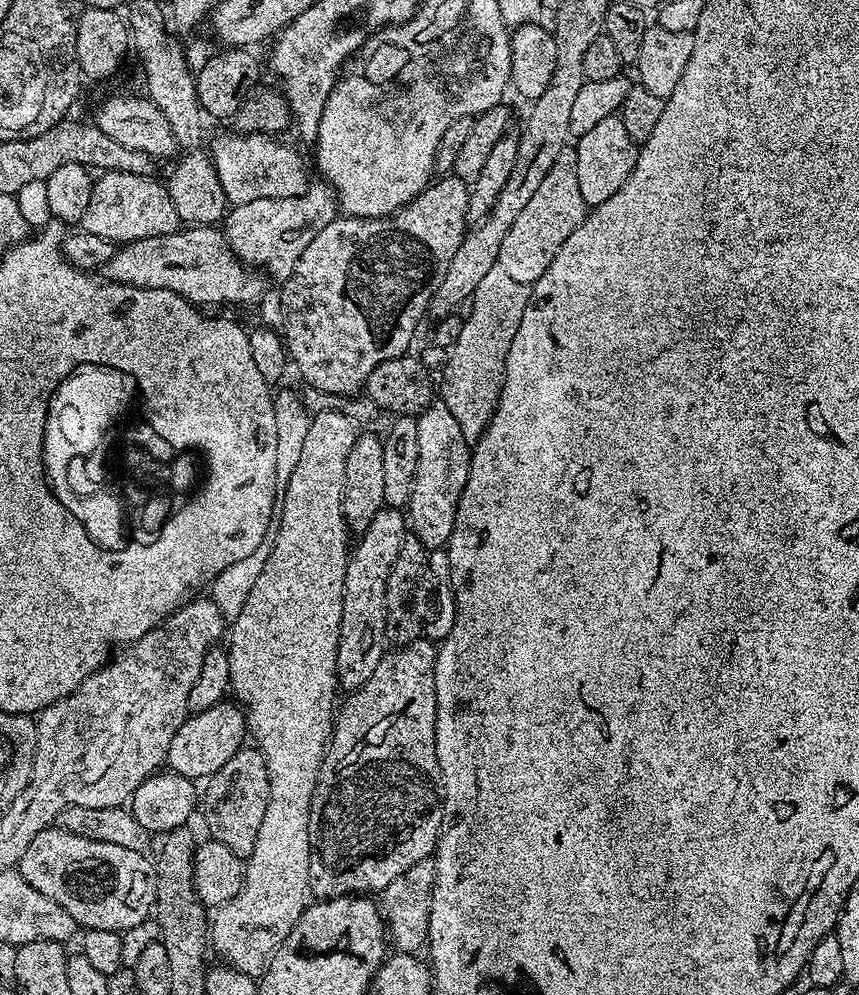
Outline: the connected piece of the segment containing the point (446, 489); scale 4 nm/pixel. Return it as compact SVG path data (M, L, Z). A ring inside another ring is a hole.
M434 402L416 416L418 426L418 470L414 474L414 494L406 509L411 535L424 543L425 548L444 548L454 530L454 518L458 514L458 502L462 490L466 490L466 478L470 478L470 462L473 445L462 434L458 418L443 404Z

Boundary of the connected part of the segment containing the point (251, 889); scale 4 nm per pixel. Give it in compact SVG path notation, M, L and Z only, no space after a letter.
M322 411L311 417L309 429L306 435L306 442L303 443L302 458L298 461L298 466L294 469L294 474L290 477L289 485L286 486L286 498L282 502L281 514L278 517L278 527L274 532L274 539L270 544L268 561L266 566L262 566L262 574L254 582L250 594L246 598L246 606L238 614L238 618L231 621L230 635L226 640L228 657L230 658L230 682L232 683L230 692L235 703L246 710L246 732L254 739L255 747L259 748L264 755L266 770L270 774L270 802L266 802L266 815L262 817L262 826L258 829L258 838L254 842L254 850L246 858L243 865L244 884L233 900L215 909L210 920L210 944L213 949L220 951L221 961L226 962L227 967L236 968L242 974L256 978L263 973L272 960L272 955L284 943L285 938L290 934L290 930L298 922L298 918L310 903L310 893L308 891L308 875L310 874L310 806L316 793L316 783L320 767L324 761L324 753L328 750L328 745L332 738L334 727L334 717L338 711L338 683L336 679L336 651L339 646L339 626L342 618L343 604L343 580L346 578L346 566L350 555L350 528L344 518L344 479L346 478L346 454L350 454L350 446L354 446L358 435L357 425L347 417L345 412Z

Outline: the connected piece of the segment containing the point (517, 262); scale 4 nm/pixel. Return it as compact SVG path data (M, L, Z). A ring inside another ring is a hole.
M569 146L558 154L558 162L550 166L550 174L538 186L530 202L518 214L514 226L506 230L506 238L502 238L498 267L506 270L510 278L516 282L533 285L542 274L546 274L546 266L554 262L558 250L562 250L562 242L582 226L588 216L590 205L582 198L582 189L578 186L578 158L575 147Z

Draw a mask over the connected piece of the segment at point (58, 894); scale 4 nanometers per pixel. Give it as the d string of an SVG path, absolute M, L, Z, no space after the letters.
M53 826L26 846L18 870L38 894L58 902L81 929L114 930L122 934L149 919L156 906L156 865L146 857L144 852L78 838L78 834Z

